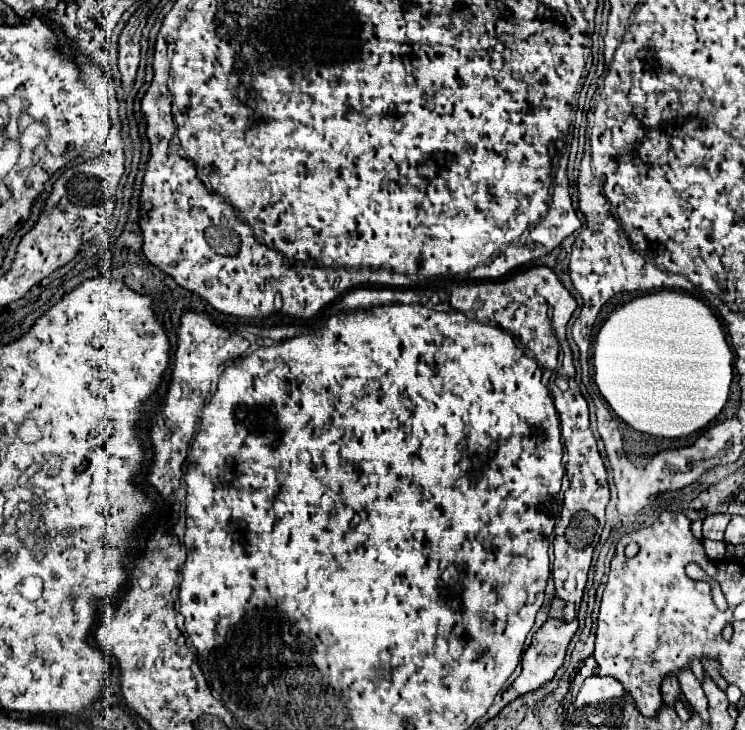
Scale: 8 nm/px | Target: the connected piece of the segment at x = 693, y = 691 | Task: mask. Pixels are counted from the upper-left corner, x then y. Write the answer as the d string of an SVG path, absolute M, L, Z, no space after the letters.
M681 669L679 675L677 675L677 679L679 679L679 685L681 685L681 691L683 691L685 699L691 703L693 709L697 709L697 703L705 703L707 705L707 697L705 697L705 693L701 689L701 683L693 675L691 669L687 669L687 671Z

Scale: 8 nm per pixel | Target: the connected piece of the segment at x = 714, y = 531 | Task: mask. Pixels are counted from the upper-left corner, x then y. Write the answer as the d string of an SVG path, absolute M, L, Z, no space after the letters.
M709 515L703 519L703 539L723 541L725 527L729 523L729 515Z

